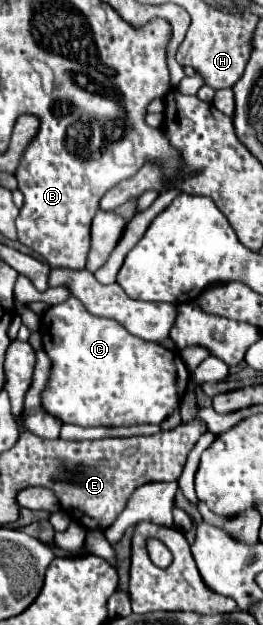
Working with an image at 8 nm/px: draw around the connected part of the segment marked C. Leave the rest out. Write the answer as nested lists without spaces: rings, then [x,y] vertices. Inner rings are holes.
[[[75,297],[45,311],[41,317],[41,337],[53,361],[43,407],[65,423],[83,427],[159,425],[185,395],[189,371],[179,353],[133,337],[113,319],[91,315]]]

